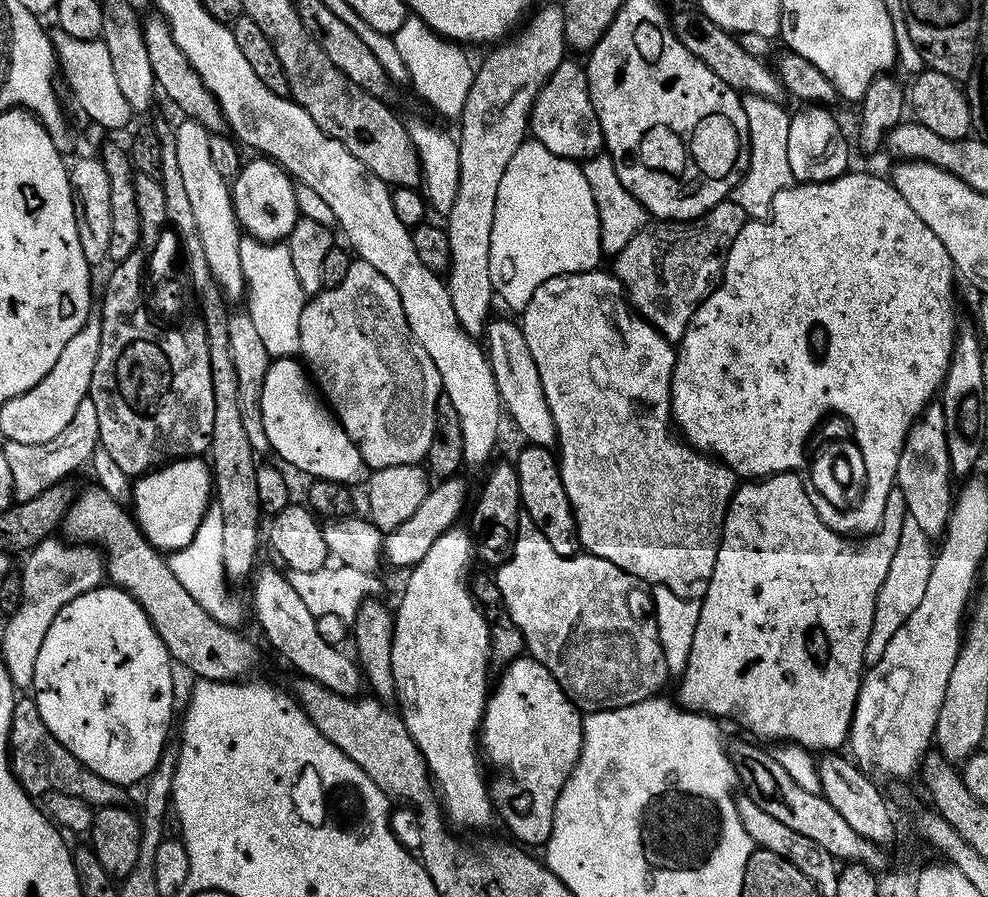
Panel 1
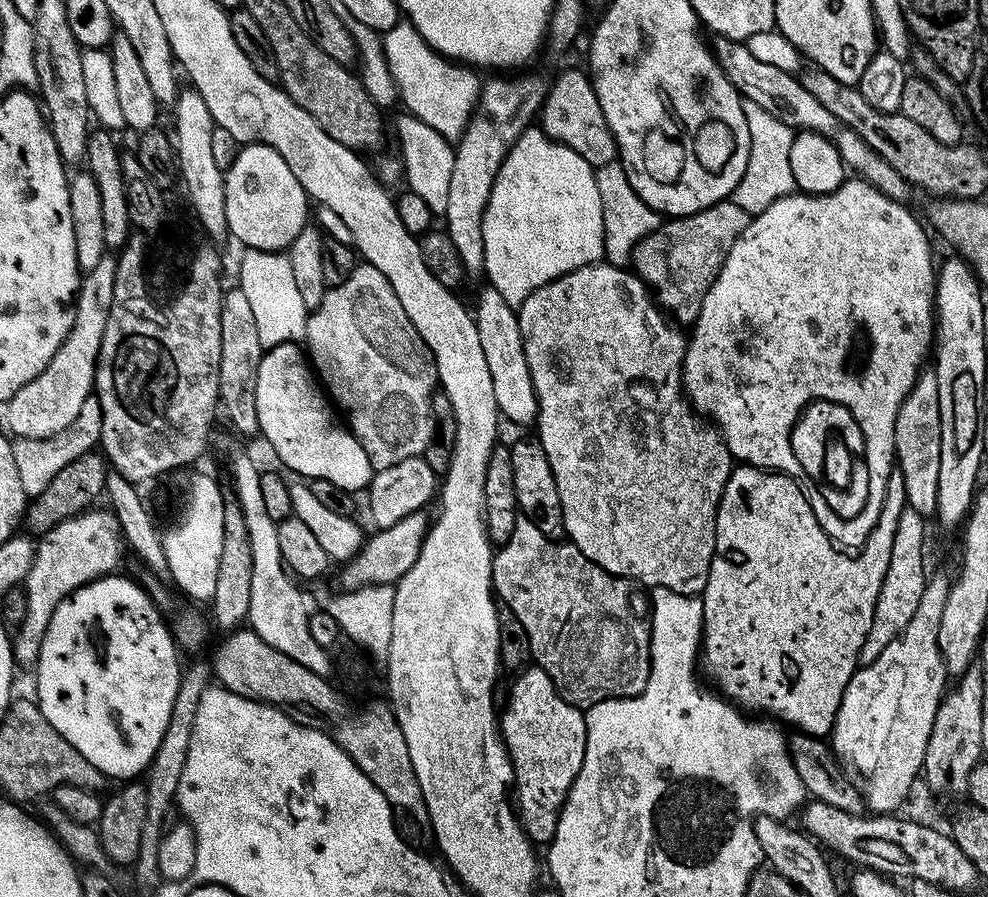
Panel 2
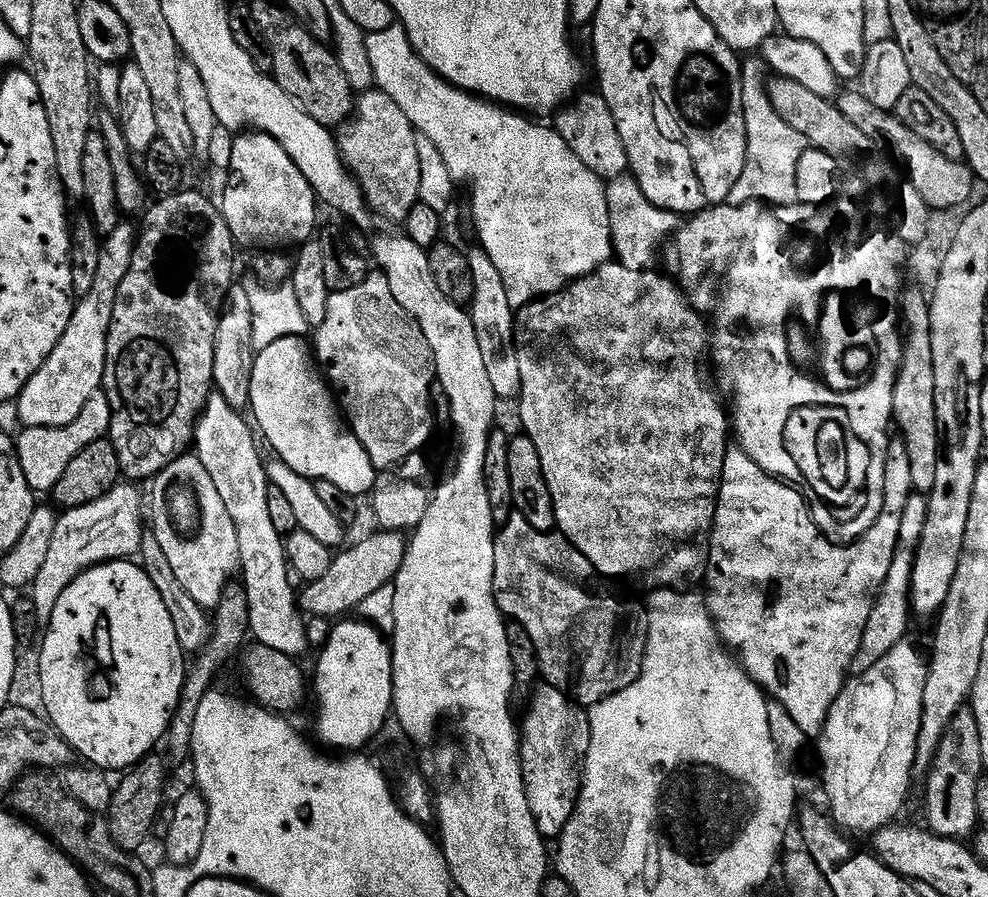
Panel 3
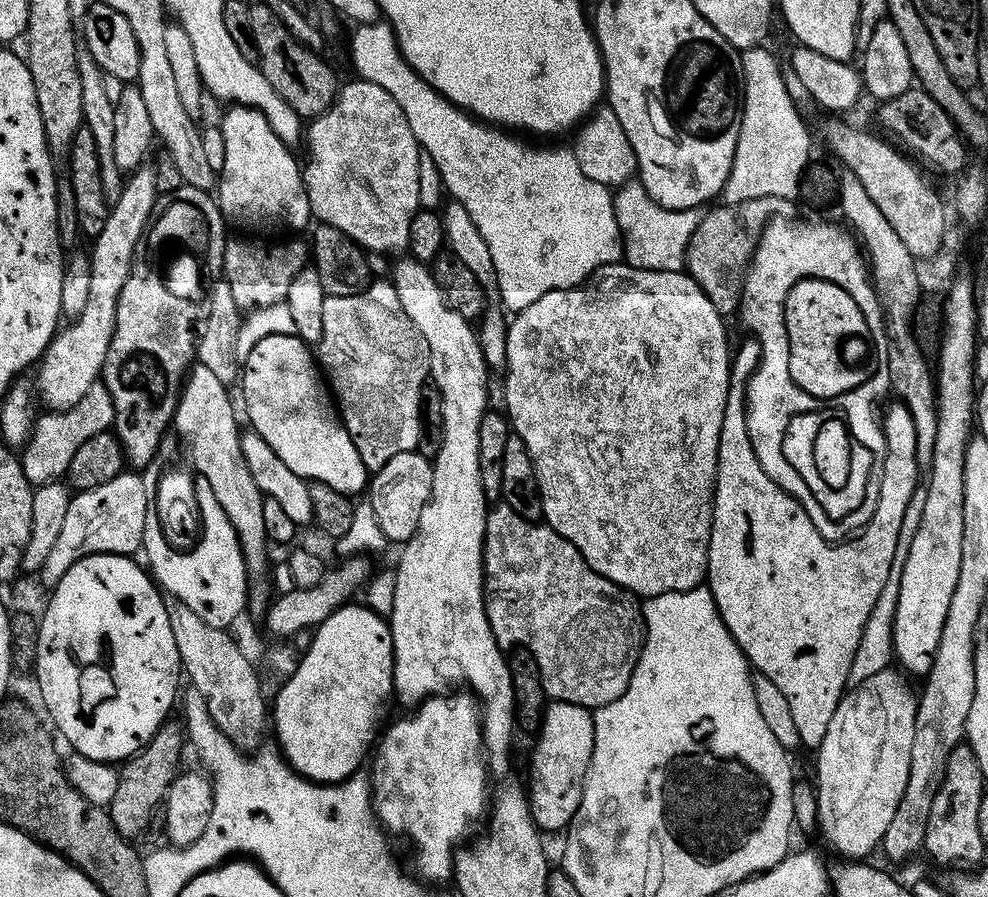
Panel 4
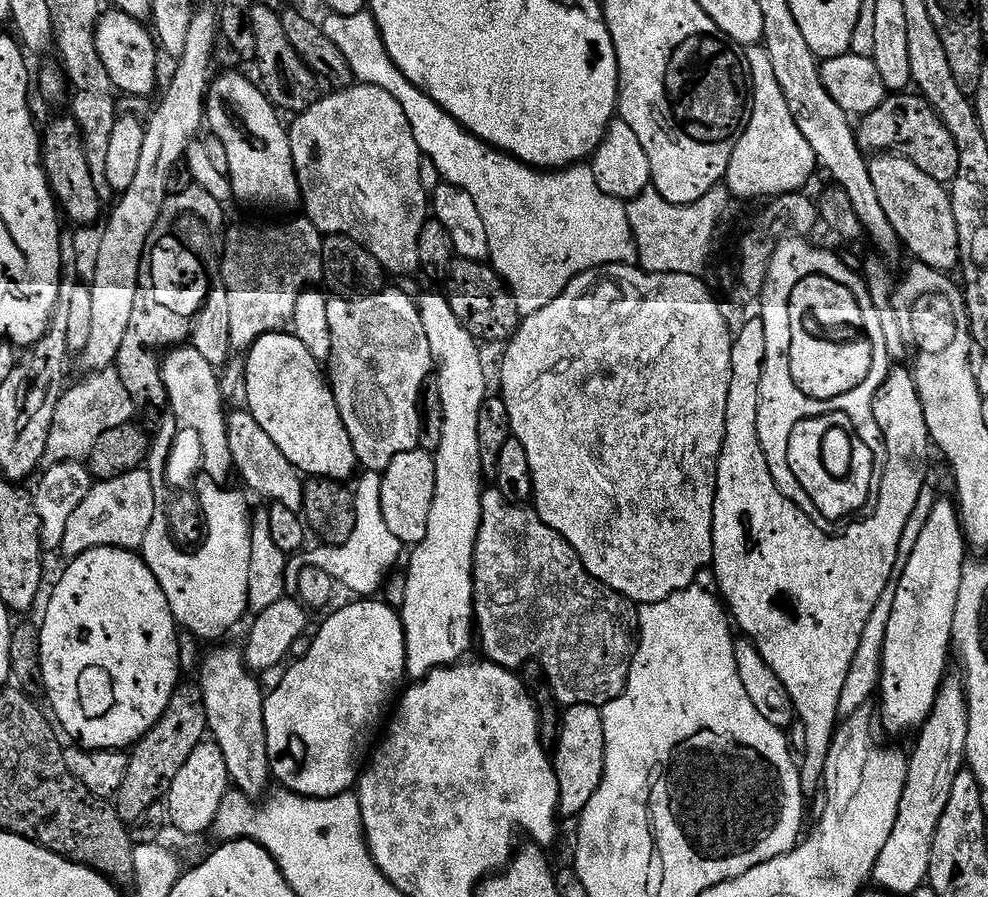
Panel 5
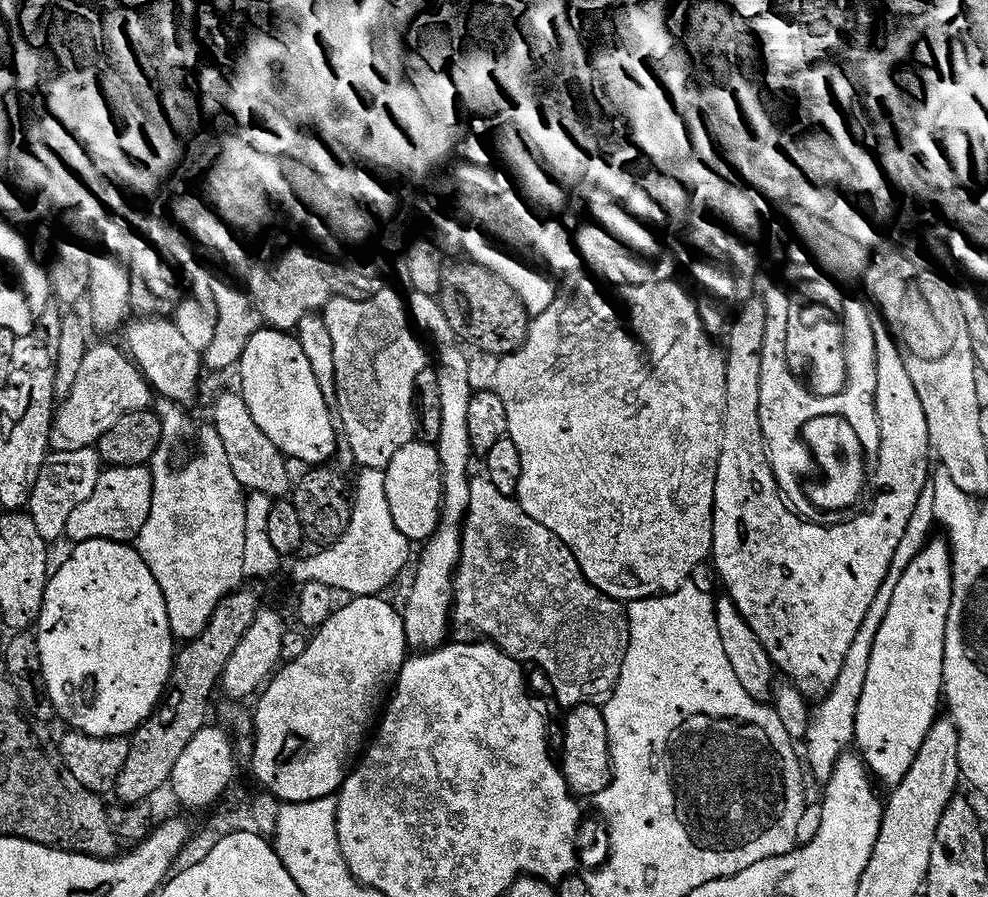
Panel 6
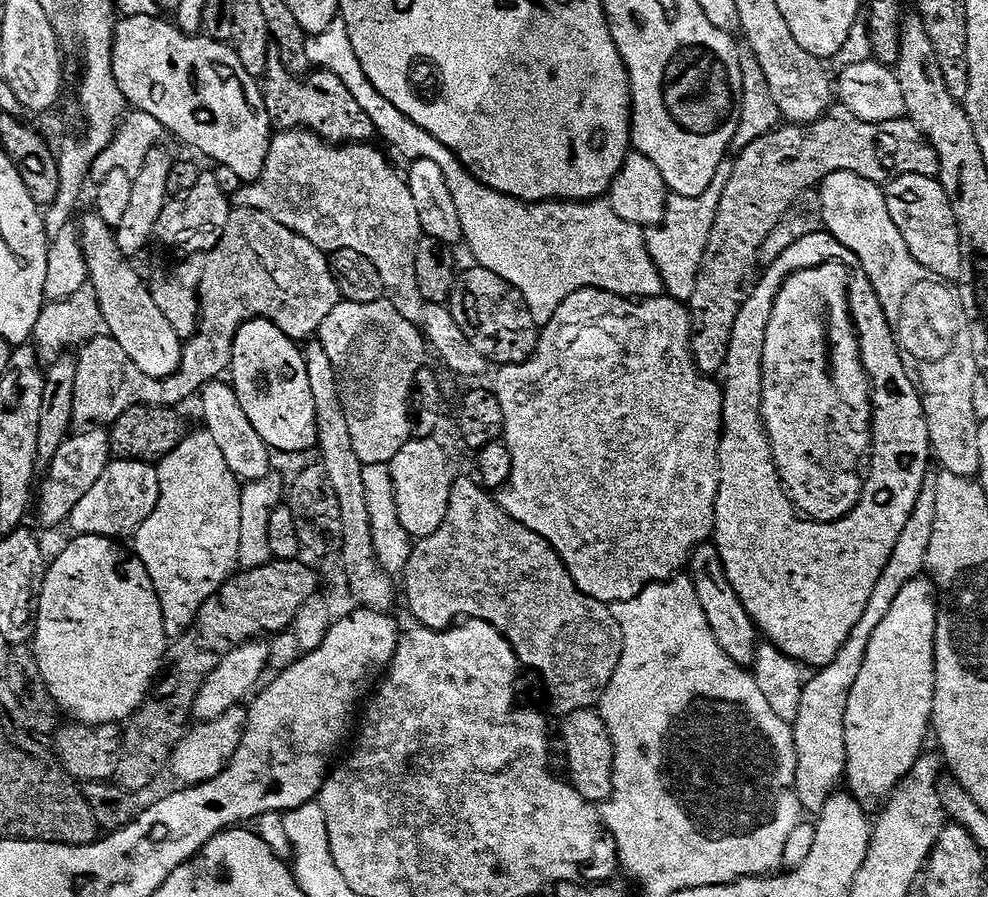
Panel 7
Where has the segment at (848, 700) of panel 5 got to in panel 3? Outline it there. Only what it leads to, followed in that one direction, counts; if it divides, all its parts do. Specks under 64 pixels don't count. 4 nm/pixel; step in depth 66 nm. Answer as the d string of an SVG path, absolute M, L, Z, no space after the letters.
M914 492L906 500L905 509L902 510L902 518L899 519L898 537L894 546L894 555L887 570L881 593L876 596L875 605L870 610L866 627L862 638L859 640L858 650L851 659L849 671L856 675L862 670L868 670L874 662L878 662L891 646L905 639L907 635L908 616L911 613L911 600L909 598L909 586L913 572L913 558L916 556L916 546L920 540L922 525L925 521L925 506L927 497L923 493Z

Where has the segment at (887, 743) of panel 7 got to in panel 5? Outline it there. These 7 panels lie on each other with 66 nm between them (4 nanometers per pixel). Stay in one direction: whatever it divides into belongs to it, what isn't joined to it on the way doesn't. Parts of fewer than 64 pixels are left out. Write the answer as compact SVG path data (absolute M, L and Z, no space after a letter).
M938 498L933 502L933 506L930 507L930 514L926 517L926 522L922 525L922 530L918 533L918 538L915 539L914 548L910 552L910 556L906 561L906 566L903 567L902 576L898 581L898 588L895 591L893 610L890 612L890 618L888 623L886 623L885 630L885 641L882 642L882 654L881 654L881 666L880 666L880 679L878 685L878 697L880 696L880 712L884 715L884 724L888 728L912 728L915 729L921 722L926 718L926 714L930 710L930 706L934 702L934 698L936 697L936 691L938 690L938 686L940 685L940 681L944 678L946 674L946 669L944 669L944 663L948 660L948 648L950 652L950 645L952 644L952 619L954 618L954 606L956 605L956 599L958 598L958 586L960 585L960 576L964 573L964 566L966 563L966 557L964 557L964 551L966 551L966 545L964 543L964 530L960 526L960 514L959 511L953 503L951 499L944 500L944 498Z

